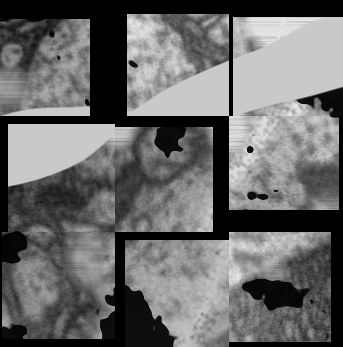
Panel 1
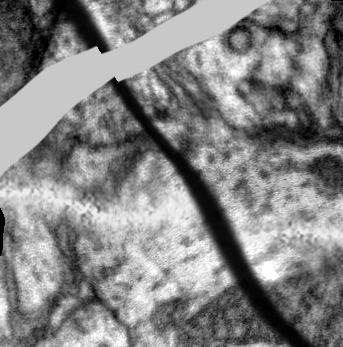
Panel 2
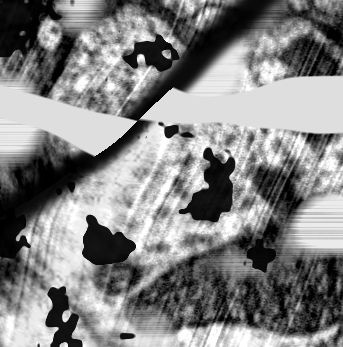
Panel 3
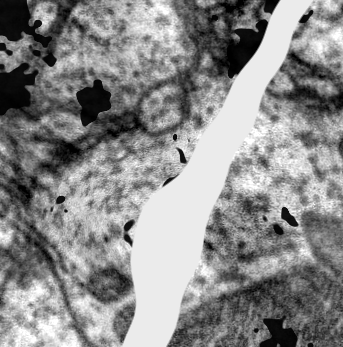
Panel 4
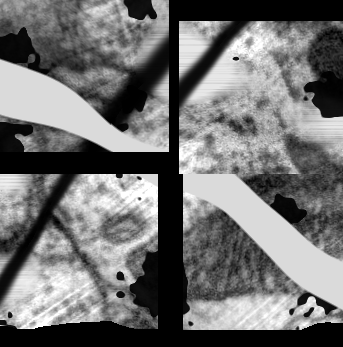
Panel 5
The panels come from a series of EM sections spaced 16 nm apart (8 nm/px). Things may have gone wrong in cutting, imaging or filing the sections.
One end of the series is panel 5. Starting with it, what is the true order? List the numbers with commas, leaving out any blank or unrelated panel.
5, 4, 3, 1, 2

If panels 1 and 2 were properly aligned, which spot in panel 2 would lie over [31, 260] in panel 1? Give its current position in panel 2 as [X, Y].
[37, 243]

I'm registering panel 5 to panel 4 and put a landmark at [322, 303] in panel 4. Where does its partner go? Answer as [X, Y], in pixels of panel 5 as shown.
[333, 188]

